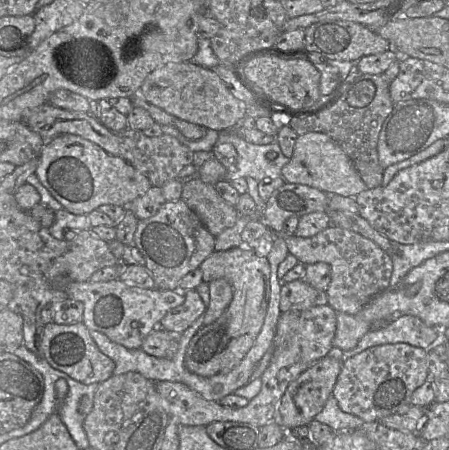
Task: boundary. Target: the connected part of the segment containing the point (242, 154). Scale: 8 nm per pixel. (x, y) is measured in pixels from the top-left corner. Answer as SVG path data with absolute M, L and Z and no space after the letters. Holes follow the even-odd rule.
M233 129L219 132L216 144L232 144L237 151L235 170L226 173L225 180L231 181L237 178L253 178L258 182L268 178L281 177L281 170L289 162L277 141L266 145L256 145L245 141ZM270 151L277 153L275 160L268 160L266 154Z

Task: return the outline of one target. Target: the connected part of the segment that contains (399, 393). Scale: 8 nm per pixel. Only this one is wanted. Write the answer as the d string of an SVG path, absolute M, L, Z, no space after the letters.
M407 343L382 344L344 359L332 395L342 411L360 417L365 422L379 422L403 406L411 405L412 393L429 378L428 350Z

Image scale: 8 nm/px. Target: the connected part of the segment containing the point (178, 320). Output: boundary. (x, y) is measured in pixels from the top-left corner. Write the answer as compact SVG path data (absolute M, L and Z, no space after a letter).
M196 289L186 290L185 302L171 309L160 321L159 327L170 333L183 333L206 311Z

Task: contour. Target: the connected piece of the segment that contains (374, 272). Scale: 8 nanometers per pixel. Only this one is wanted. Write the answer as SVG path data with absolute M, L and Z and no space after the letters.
M330 225L318 234L308 238L286 233L282 233L281 235L285 239L289 253L294 255L299 263L308 265L317 262L325 262L329 264L331 268L331 281L326 290L326 294L328 305L330 305L337 313L349 315L357 314L375 296L390 287L393 271L392 257L375 242L356 232Z

